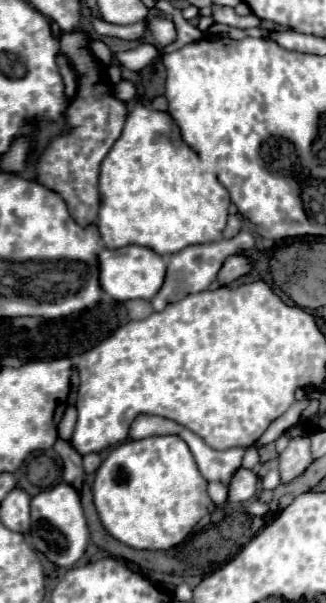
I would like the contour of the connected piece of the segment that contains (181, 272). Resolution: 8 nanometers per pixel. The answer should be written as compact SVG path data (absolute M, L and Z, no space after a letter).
M239 231L235 237L231 239L219 239L215 243L207 243L207 245L191 245L175 255L169 257L169 263L167 263L167 273L165 273L165 281L161 285L161 289L157 291L157 295L151 299L151 305L155 311L161 311L167 303L173 303L173 301L179 301L183 299L185 295L191 295L191 293L199 293L199 291L205 291L211 281L217 277L217 271L221 269L223 261L229 257L229 255L235 255L235 253L243 253L243 251L249 251L251 247L255 245L255 237L253 233L249 231Z

